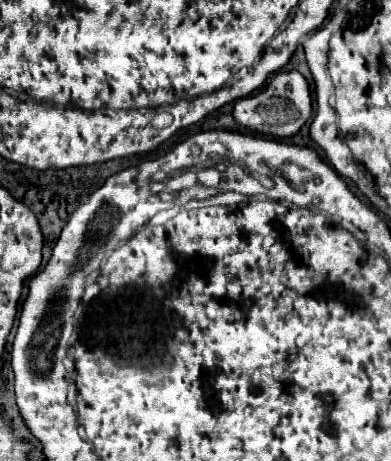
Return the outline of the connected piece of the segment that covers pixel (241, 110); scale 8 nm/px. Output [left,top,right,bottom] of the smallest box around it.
[234,71,312,137]

